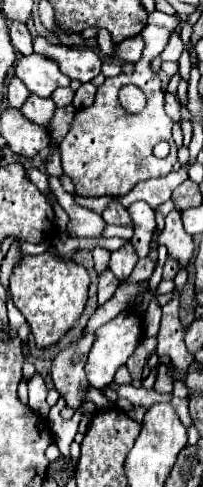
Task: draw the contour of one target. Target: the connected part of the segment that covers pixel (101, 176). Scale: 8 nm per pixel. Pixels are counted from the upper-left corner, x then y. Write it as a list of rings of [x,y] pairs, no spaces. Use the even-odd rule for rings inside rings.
[[[146,25],[142,31],[144,37],[144,51],[142,59],[136,63],[136,69],[132,75],[120,73],[118,77],[106,79],[96,93],[96,99],[90,107],[84,107],[76,111],[74,121],[70,125],[68,135],[60,143],[60,155],[64,173],[74,181],[76,193],[80,197],[100,197],[100,195],[126,195],[134,189],[136,183],[152,179],[152,177],[164,177],[172,171],[172,165],[178,161],[178,147],[172,139],[172,119],[164,111],[164,93],[160,87],[158,75],[150,69],[150,61],[156,59],[168,39],[170,31],[156,25]],[[124,85],[138,85],[146,97],[148,103],[140,113],[128,113],[118,103],[118,89]],[[168,141],[170,143],[170,155],[164,159],[156,159],[152,149],[156,143]]]

